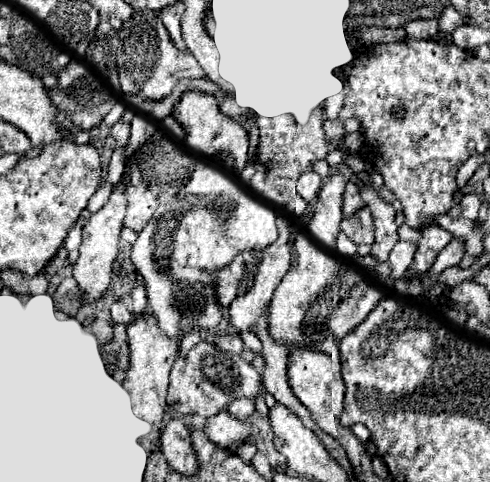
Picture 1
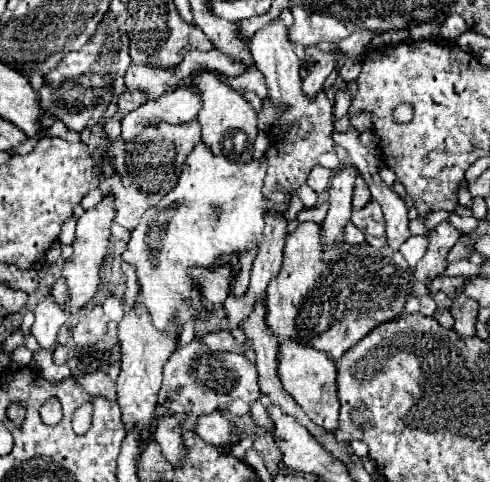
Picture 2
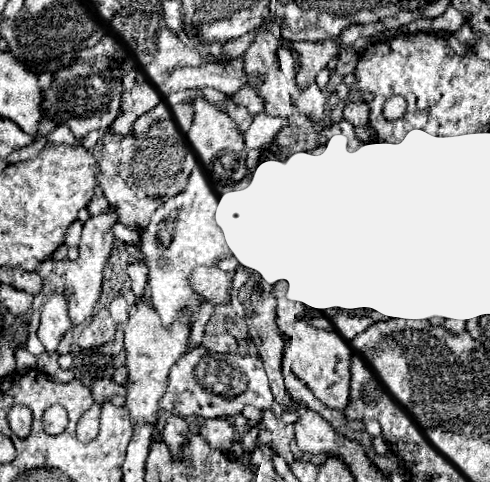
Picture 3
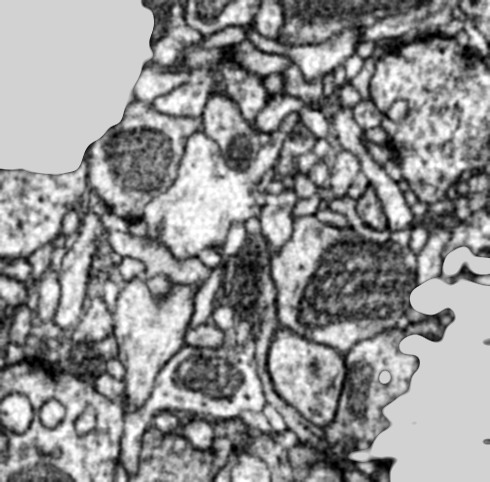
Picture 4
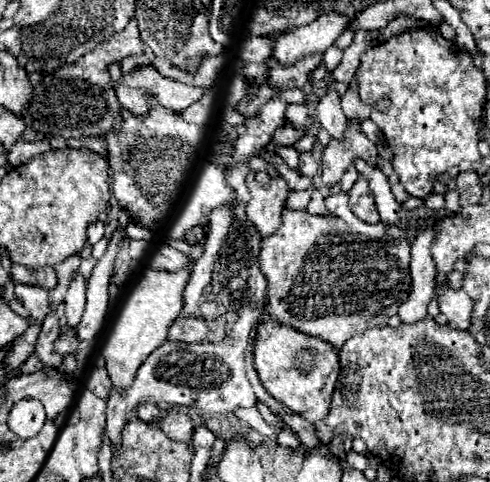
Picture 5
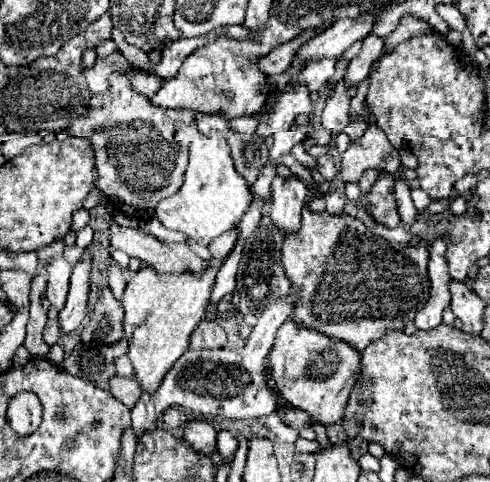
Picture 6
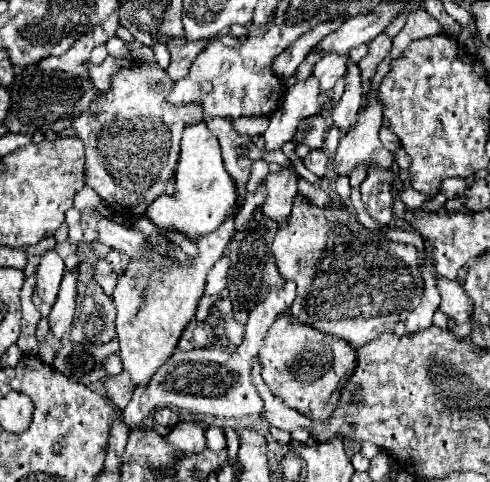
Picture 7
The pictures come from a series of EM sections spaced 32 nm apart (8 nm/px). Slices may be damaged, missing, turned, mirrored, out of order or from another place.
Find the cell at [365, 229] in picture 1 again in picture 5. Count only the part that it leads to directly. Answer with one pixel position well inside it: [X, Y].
[363, 204]

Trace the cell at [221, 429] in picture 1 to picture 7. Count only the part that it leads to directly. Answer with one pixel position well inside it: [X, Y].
[188, 437]

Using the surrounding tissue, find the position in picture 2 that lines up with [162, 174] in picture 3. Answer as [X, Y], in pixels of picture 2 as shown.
[152, 172]

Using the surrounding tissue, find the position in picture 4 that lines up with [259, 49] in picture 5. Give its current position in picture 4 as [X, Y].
[284, 61]

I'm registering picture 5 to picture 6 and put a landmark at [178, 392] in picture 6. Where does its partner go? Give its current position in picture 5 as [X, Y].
[152, 383]

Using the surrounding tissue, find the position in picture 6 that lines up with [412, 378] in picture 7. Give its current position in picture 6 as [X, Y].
[421, 379]

